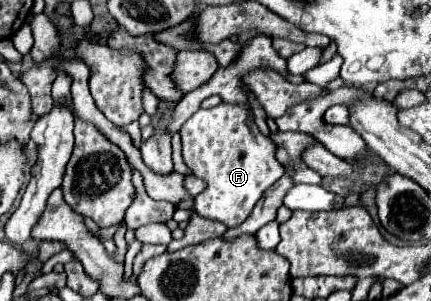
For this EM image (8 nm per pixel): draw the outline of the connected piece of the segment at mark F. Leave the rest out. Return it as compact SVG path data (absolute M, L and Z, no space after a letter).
M220 103L212 109L198 109L180 127L180 139L182 139L184 163L192 169L196 177L208 183L208 189L196 197L196 211L202 217L222 221L226 227L240 225L250 215L250 209L254 209L264 191L284 175L284 167L274 157L274 143L260 133L260 129L250 117L248 107L242 103Z

